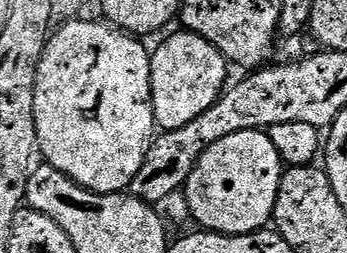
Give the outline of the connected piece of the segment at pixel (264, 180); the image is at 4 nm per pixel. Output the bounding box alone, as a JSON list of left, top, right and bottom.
[182,129,286,237]

